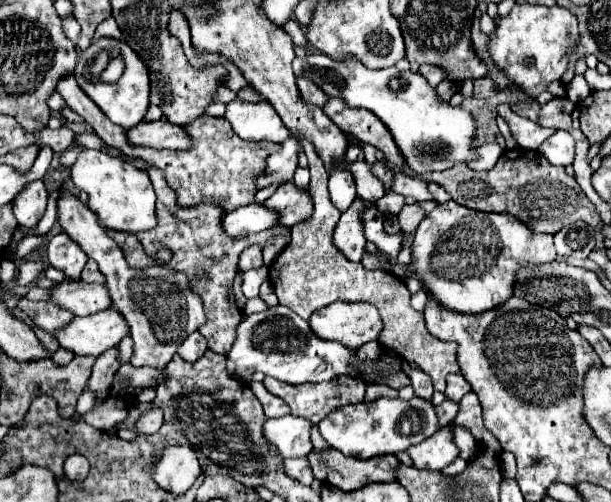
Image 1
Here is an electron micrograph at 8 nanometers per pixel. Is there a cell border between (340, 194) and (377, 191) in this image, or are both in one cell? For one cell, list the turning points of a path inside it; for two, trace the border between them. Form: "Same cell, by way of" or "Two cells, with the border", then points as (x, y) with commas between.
Two cells, with the border (347, 164), (347, 168), (350, 170), (350, 173), (353, 173), (354, 176), (354, 185), (356, 185), (356, 197)

